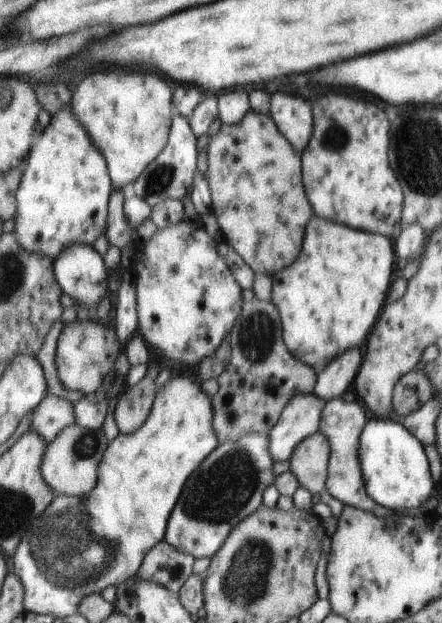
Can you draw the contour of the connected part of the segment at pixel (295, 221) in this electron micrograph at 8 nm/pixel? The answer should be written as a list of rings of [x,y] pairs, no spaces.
[[[250,109],[240,122],[222,124],[207,148],[207,181],[211,192],[211,211],[215,224],[219,225],[224,240],[246,261],[255,272],[273,276],[284,270],[298,258],[304,240],[304,228],[312,218],[312,206],[304,194],[300,154],[279,132],[270,113],[259,113]]]

